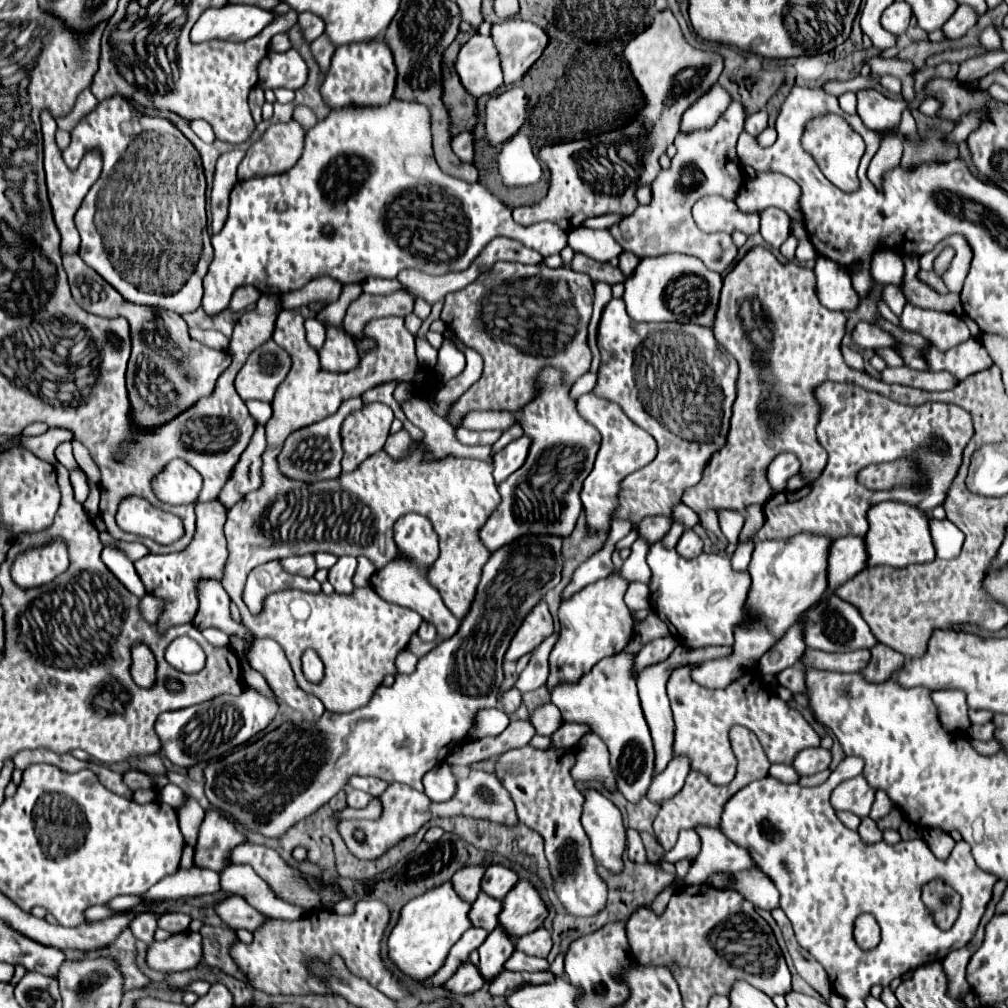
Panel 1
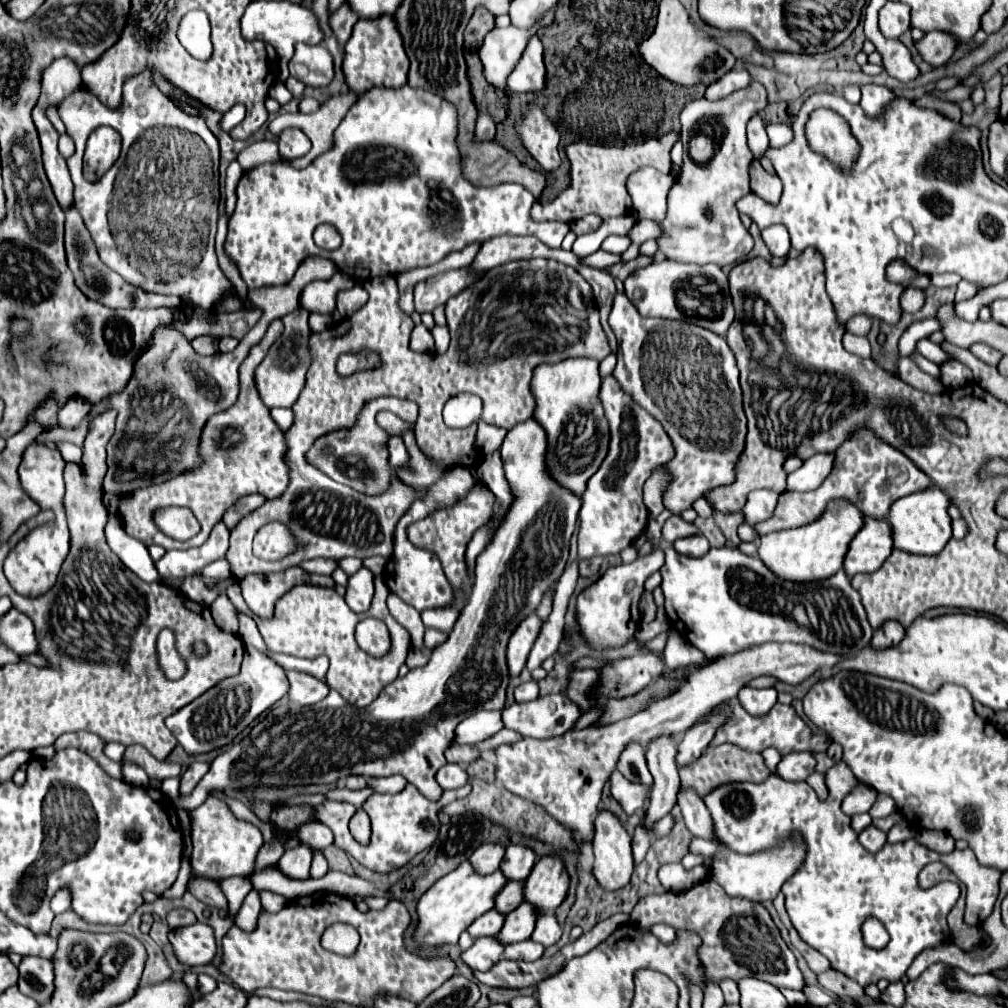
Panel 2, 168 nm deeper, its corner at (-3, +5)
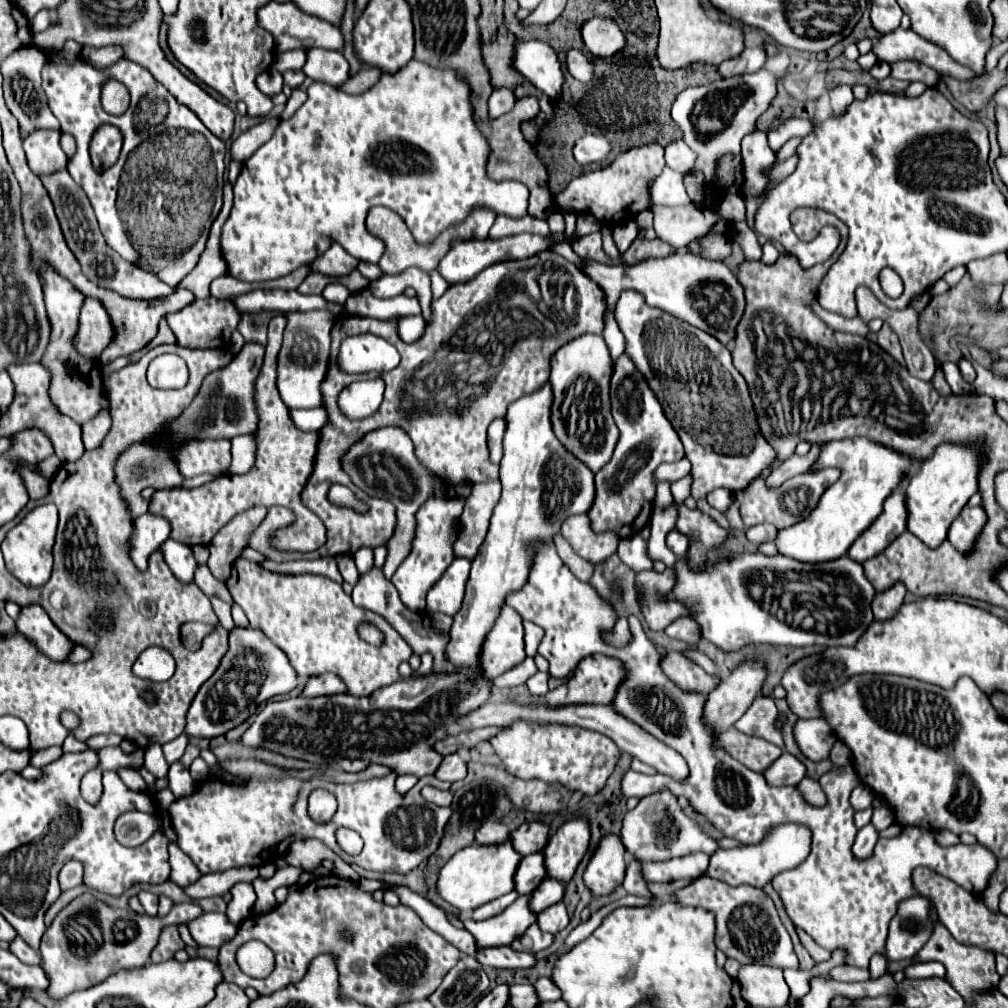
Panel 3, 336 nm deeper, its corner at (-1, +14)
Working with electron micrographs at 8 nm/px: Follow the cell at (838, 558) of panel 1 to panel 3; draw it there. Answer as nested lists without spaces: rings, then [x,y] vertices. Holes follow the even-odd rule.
[[[905,489],[895,491],[887,501],[881,517],[871,523],[871,527],[851,545],[849,557],[863,563],[875,553],[883,551],[895,537],[899,537],[907,529],[907,495]]]

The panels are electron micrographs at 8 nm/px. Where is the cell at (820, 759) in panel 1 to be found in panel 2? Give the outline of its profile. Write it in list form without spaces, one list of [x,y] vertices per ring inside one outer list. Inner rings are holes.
[[[791,752],[783,756],[781,762],[777,764],[777,774],[781,774],[781,778],[791,782],[805,780],[815,770],[815,764],[817,762],[811,752]]]

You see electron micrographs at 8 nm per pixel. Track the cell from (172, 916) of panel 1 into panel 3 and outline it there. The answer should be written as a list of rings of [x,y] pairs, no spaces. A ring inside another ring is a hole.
[[[89,891],[83,893],[55,915],[53,923],[47,927],[41,939],[43,969],[47,969],[47,977],[51,977],[51,985],[47,991],[51,993],[51,997],[65,997],[67,993],[87,989],[89,985],[105,981],[111,973],[119,969],[133,969],[149,963],[149,955],[155,949],[163,927],[175,923],[189,923],[197,919],[201,913],[203,909],[197,903],[179,903],[173,905],[169,915],[165,917],[159,915],[149,917],[145,913],[139,915],[131,909],[109,907],[107,903],[95,899]],[[95,919],[97,919],[97,929],[95,929]],[[81,923],[85,929],[93,931],[91,941],[87,941],[81,935],[79,929]]]

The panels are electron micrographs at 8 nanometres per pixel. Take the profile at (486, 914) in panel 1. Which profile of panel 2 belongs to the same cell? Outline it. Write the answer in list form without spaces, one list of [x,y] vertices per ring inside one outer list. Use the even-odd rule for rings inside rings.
[[[507,882],[495,898],[497,912],[507,914],[509,910],[515,910],[521,904],[521,892],[523,892],[523,882]]]

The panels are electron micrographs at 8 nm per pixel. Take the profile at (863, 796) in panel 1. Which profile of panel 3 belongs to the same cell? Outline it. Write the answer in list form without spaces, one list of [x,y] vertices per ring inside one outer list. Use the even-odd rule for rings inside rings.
[[[859,785],[859,787],[853,789],[853,793],[851,793],[851,805],[853,805],[857,811],[869,809],[869,807],[871,807],[871,801],[873,801],[873,793],[871,793],[867,787]]]

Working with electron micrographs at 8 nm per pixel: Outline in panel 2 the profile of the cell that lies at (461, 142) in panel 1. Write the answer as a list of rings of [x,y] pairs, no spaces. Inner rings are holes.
[[[481,114],[475,124],[475,140],[477,142],[493,140],[493,136],[495,136],[495,122],[489,118],[489,114]]]

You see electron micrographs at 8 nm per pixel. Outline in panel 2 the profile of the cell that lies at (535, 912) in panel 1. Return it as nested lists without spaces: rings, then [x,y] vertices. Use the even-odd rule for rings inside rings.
[[[555,856],[541,858],[531,870],[523,886],[523,900],[529,902],[539,914],[555,910],[567,894],[569,876],[563,868],[563,862]]]

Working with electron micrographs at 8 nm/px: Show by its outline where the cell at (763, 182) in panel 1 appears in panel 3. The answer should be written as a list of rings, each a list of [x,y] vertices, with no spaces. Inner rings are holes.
[[[792,138],[787,141],[783,147],[775,154],[775,162],[780,163],[786,161],[789,157],[794,155],[796,148],[801,143],[802,138]]]

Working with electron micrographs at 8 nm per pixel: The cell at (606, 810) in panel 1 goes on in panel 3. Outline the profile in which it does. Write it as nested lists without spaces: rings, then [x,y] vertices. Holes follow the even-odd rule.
[[[617,835],[601,839],[593,859],[585,869],[585,885],[593,895],[613,893],[625,877],[625,847]]]

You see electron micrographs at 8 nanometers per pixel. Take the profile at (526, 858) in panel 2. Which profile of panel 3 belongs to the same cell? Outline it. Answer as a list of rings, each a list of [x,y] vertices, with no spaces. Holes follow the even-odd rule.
[[[529,821],[529,823],[523,823],[511,835],[511,841],[513,841],[515,849],[521,855],[531,855],[531,853],[541,851],[547,845],[549,833],[551,833],[551,827],[547,823],[543,823],[543,821]]]

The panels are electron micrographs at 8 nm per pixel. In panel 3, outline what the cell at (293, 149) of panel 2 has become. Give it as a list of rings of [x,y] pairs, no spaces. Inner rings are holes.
[[[411,61],[407,63],[403,69],[399,69],[397,73],[383,73],[383,77],[379,79],[379,83],[375,87],[371,87],[367,93],[361,95],[349,95],[343,93],[327,83],[313,83],[307,89],[309,99],[296,111],[295,115],[283,123],[279,123],[273,137],[261,145],[247,161],[245,161],[245,169],[241,169],[237,181],[235,181],[235,203],[231,209],[231,215],[227,219],[227,223],[223,225],[223,233],[221,233],[221,253],[227,261],[227,269],[229,275],[233,275],[239,281],[249,281],[249,283],[259,283],[259,281],[271,281],[271,279],[279,279],[283,275],[289,275],[291,271],[295,271],[297,267],[313,261],[319,253],[327,251],[331,243],[339,243],[351,257],[359,259],[359,261],[369,261],[369,263],[377,263],[385,251],[385,247],[381,247],[381,239],[373,237],[367,227],[365,227],[365,217],[369,213],[371,207],[381,205],[387,207],[391,211],[395,211],[407,225],[407,229],[413,233],[415,241],[419,241],[421,245],[427,245],[433,237],[437,237],[445,227],[463,221],[471,209],[475,207],[489,207],[495,213],[503,213],[509,217],[523,217],[527,215],[527,187],[523,187],[519,181],[503,181],[497,183],[493,179],[489,179],[485,165],[487,165],[487,157],[489,157],[489,143],[485,139],[485,135],[479,131],[475,119],[473,119],[473,105],[471,105],[471,87],[465,81],[465,77],[453,69],[435,69],[431,65],[425,65],[421,61]]]

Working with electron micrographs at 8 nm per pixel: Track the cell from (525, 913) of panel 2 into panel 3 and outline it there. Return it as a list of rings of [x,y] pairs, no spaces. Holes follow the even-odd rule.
[[[547,877],[531,893],[531,909],[535,909],[535,913],[541,913],[543,909],[559,903],[563,895],[565,895],[565,885],[553,877]]]

